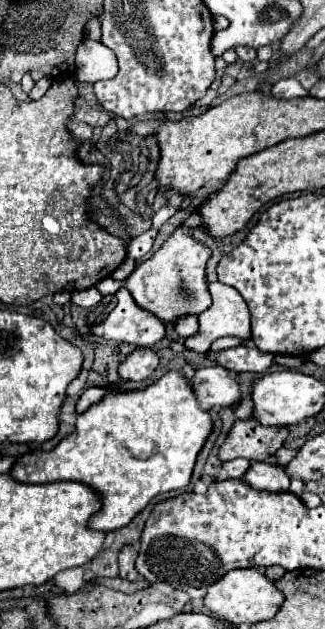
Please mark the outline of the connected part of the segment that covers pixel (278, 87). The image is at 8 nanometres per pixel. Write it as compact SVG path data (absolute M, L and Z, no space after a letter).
M287 77L287 79L281 79L277 83L271 85L271 93L275 97L287 97L287 99L297 99L297 97L307 97L309 91L301 87L299 81L295 81L293 77Z

